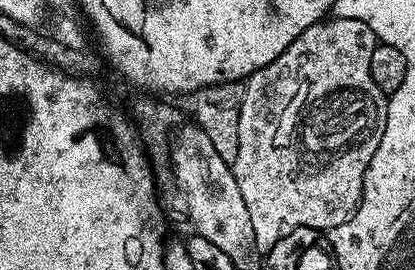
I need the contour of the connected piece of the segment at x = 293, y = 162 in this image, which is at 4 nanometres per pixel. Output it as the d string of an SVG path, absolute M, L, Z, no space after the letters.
M326 18L324 21L311 25L275 61L271 61L263 69L244 80L245 92L239 109L239 153L233 162L233 176L239 185L239 193L243 193L243 202L247 204L247 213L251 213L251 229L255 229L255 245L264 253L271 250L275 241L279 241L296 227L310 227L319 233L328 233L334 227L343 225L357 212L361 203L361 190L367 169L371 165L371 157L375 157L375 149L379 149L379 141L383 141L383 129L387 121L386 92L371 81L371 53L378 45L377 34L363 21L358 19Z

